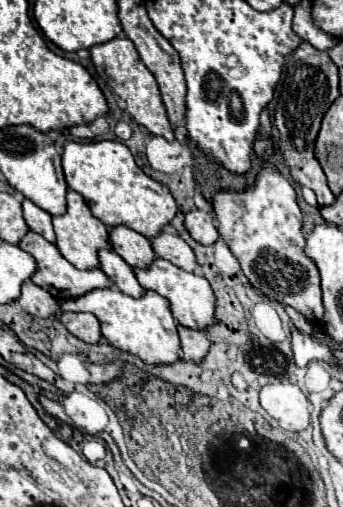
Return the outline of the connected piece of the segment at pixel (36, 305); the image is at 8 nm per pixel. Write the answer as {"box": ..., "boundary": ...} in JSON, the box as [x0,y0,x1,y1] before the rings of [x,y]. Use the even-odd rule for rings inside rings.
{"box":[18,282,60,318],"boundary":[[[24,282],[22,296],[18,298],[20,306],[38,318],[54,318],[60,312],[60,300],[56,300],[50,292],[36,286],[34,282]]]}

